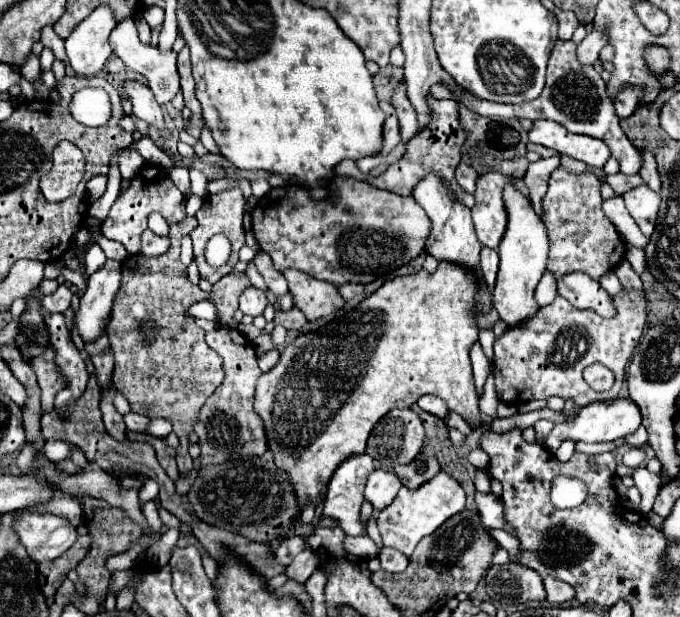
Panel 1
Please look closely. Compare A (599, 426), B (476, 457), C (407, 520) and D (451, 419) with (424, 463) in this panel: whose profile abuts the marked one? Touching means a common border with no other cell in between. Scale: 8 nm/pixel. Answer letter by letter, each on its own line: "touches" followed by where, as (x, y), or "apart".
A: apart
B: apart
C: touches (422, 482)
D: apart

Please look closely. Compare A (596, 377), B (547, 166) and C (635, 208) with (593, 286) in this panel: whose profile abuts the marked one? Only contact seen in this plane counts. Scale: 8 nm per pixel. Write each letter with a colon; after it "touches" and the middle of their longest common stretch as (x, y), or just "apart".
A: apart
B: apart
C: apart

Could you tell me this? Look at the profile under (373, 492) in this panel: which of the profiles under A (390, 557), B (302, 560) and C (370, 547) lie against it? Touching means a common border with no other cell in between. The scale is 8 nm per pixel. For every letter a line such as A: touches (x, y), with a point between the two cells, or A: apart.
A: apart
B: apart
C: apart

